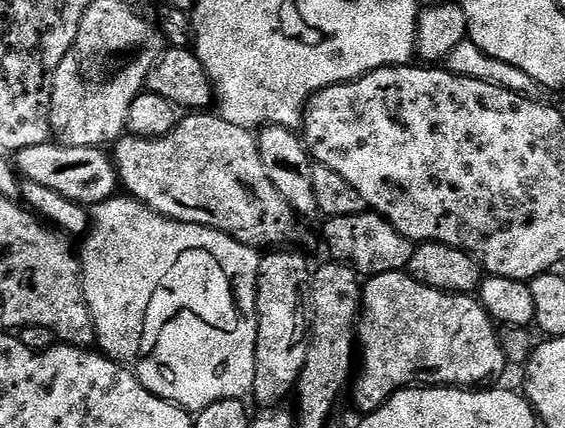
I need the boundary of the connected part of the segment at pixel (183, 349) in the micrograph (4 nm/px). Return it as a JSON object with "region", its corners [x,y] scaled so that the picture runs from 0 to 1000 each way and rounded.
{"region":[[[202,456],[177,479],[163,481],[161,533],[149,556],[150,575],[140,582],[140,607],[150,668],[150,703],[165,738],[165,762],[172,776],[177,822],[209,853],[219,853],[274,925],[301,937],[304,946],[336,960],[354,960],[402,932],[427,932],[446,921],[451,895],[451,811],[455,808],[455,645],[464,593],[444,572],[423,568],[400,544],[368,535],[365,526],[340,526],[322,516],[304,516],[273,488],[262,488],[248,470],[227,456]]]}

